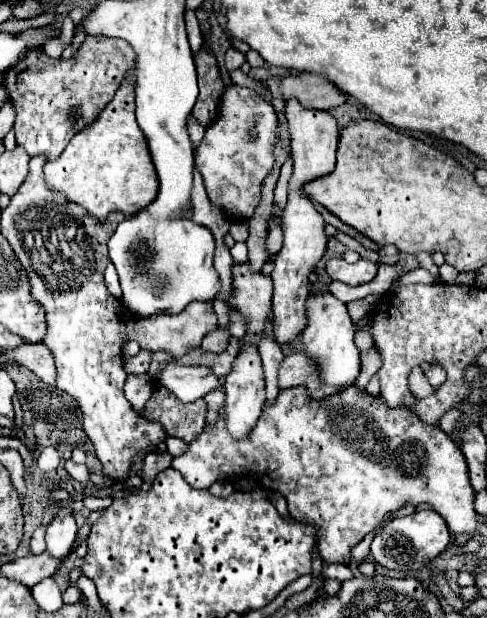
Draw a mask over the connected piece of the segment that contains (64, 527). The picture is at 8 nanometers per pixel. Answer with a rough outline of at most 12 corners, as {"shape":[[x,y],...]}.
{"shape":[[60,510],[46,530],[46,552],[62,562],[72,552],[72,512]]}

